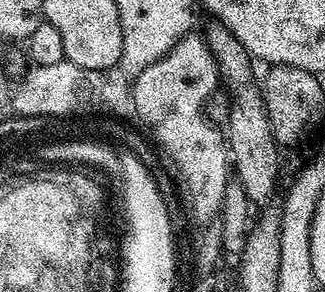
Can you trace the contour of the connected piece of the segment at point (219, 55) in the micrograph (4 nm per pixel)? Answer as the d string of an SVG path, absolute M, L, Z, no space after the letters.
M214 23L209 30L203 33L203 38L209 47L214 63L217 64L217 76L229 88L229 93L233 96L233 102L229 105L229 133L227 129L227 153L231 158L231 169L241 182L240 188L245 189L250 202L257 203L269 194L275 181L277 173L277 149L278 142L273 139L273 129L269 125L269 116L265 114L265 104L261 98L260 88L255 84L255 73L253 77L254 58L250 56L243 43L236 38L228 26L224 23Z

